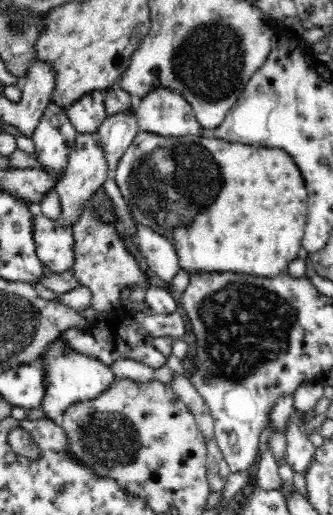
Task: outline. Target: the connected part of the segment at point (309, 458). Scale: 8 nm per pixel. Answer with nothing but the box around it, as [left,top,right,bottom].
[284,412,316,475]

